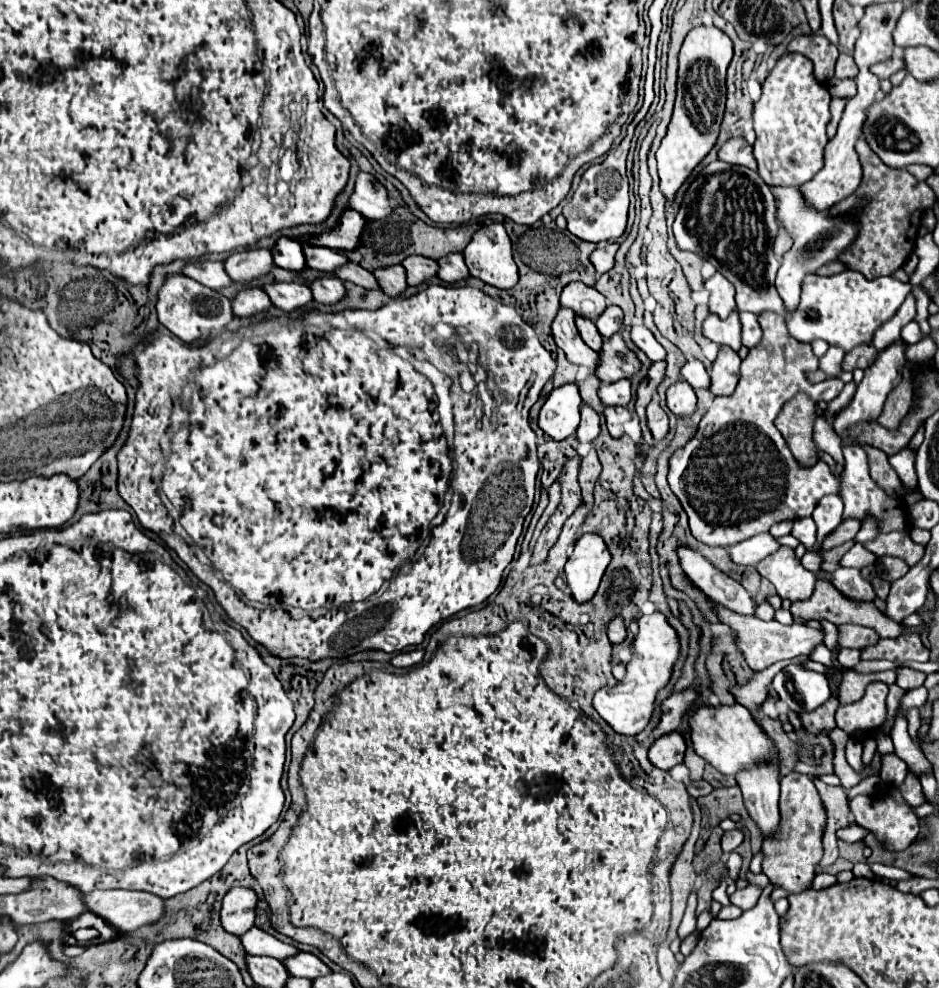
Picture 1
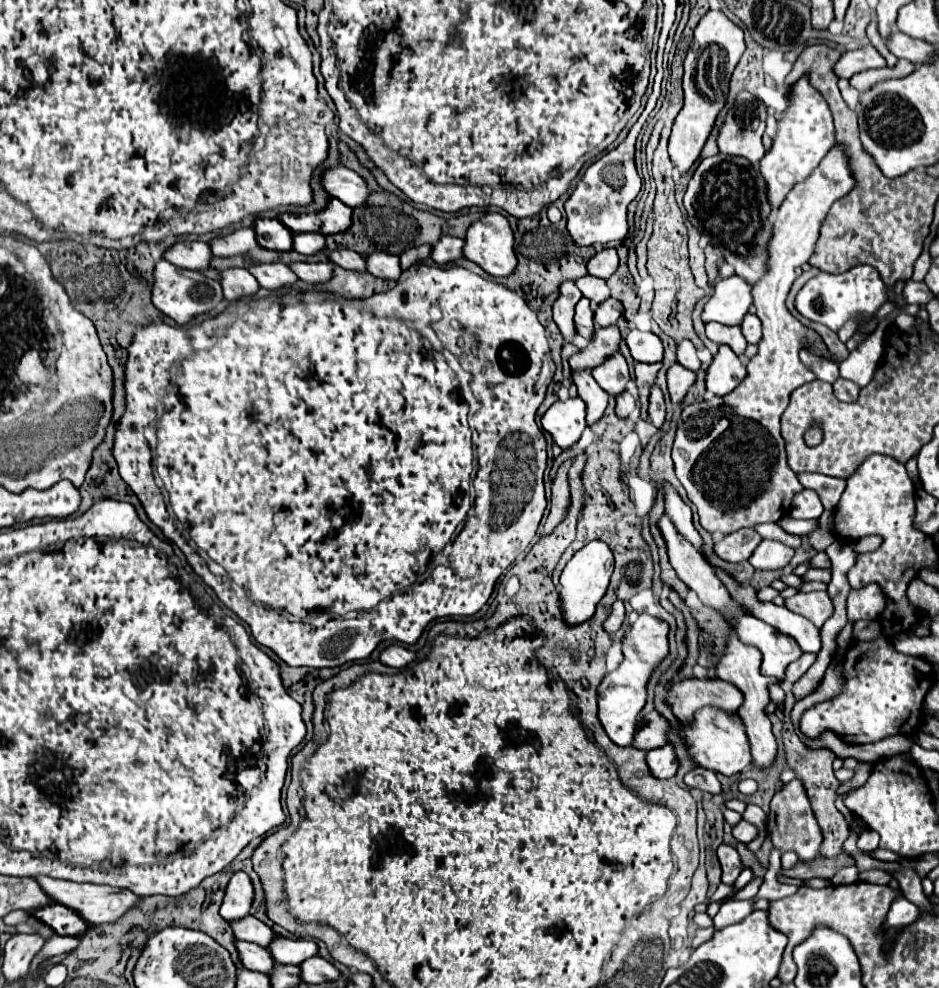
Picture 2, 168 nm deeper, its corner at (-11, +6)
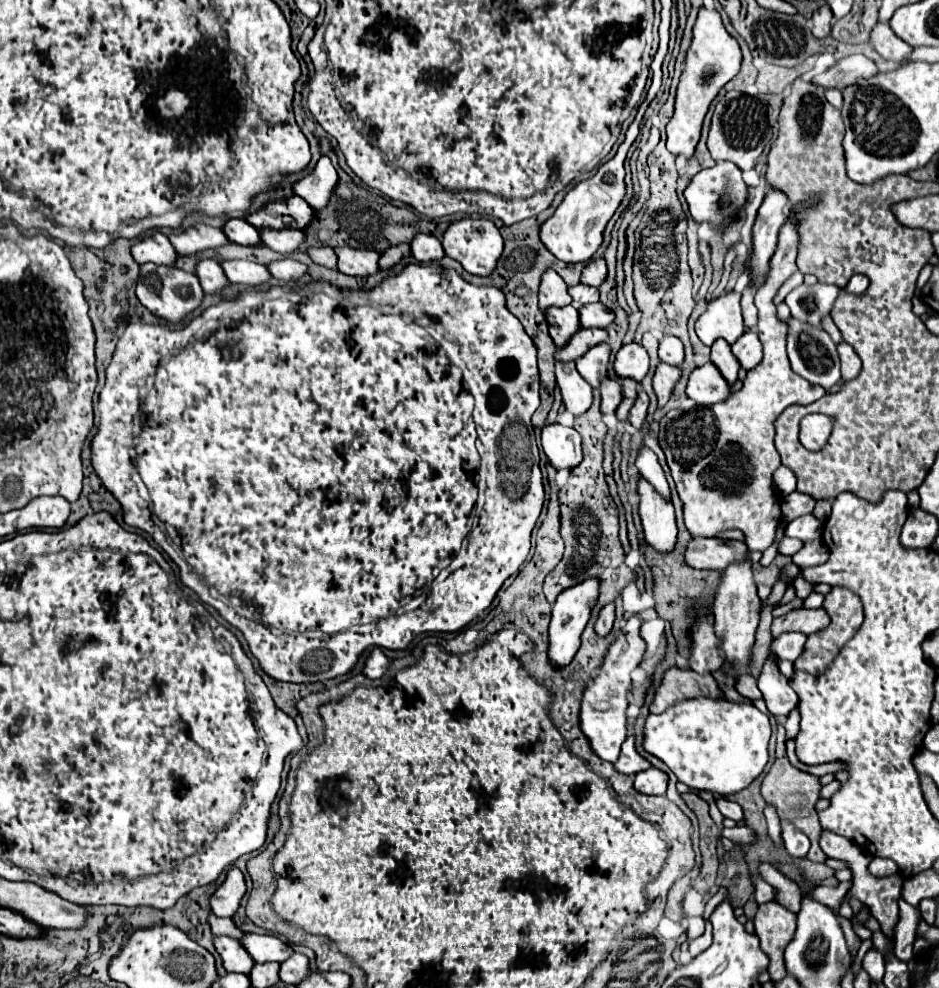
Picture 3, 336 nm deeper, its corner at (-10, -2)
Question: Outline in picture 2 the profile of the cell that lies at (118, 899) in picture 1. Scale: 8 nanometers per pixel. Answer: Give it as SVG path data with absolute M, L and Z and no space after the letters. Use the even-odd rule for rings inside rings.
M33 876L39 884L39 888L57 904L71 908L77 912L87 924L103 924L103 922L113 922L119 920L127 908L137 904L141 900L139 896L133 896L129 890L119 890L113 886L97 886L97 884L77 884L69 880L55 880L49 876Z

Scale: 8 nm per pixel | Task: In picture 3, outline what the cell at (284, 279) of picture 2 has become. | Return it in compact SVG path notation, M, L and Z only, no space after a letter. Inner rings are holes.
M248 260L222 262L222 270L234 284L258 286L258 284L266 284L272 280L272 274L268 272L266 266L256 264L256 262L248 262Z

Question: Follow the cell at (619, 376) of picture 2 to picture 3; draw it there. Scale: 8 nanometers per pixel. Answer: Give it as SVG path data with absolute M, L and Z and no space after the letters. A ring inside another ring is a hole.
M598 344L588 350L588 356L576 360L576 368L592 384L594 390L600 388L600 380L608 378L608 364L610 364L610 346L608 344Z

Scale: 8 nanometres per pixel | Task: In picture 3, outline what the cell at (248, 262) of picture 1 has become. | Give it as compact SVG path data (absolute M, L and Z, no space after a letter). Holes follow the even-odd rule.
M198 224L196 228L190 228L182 234L170 236L170 242L176 248L176 252L182 256L192 256L192 254L204 252L204 250L216 250L220 246L230 244L228 236L224 236L222 230L210 228L204 224Z

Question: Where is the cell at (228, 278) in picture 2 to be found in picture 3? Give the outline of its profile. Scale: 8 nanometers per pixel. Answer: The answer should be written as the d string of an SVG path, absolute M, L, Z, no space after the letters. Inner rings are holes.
M202 260L196 266L196 276L200 278L200 284L206 294L218 294L228 286L232 286L232 282L224 278L224 270L216 260Z

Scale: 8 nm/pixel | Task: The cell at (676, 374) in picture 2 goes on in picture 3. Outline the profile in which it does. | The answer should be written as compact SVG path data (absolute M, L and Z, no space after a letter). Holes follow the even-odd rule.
M664 362L658 364L652 384L654 384L654 392L656 392L656 396L658 396L658 404L660 404L660 406L666 406L666 402L670 400L672 390L674 390L676 382L680 380L680 376L682 376L680 368L670 366L670 364L664 364Z

